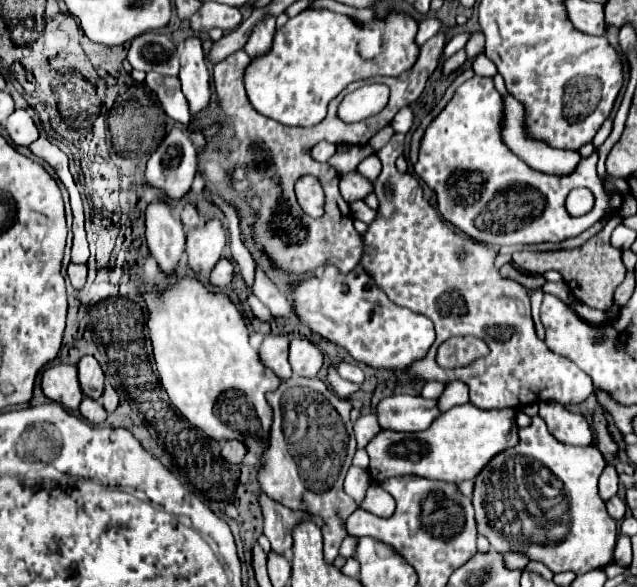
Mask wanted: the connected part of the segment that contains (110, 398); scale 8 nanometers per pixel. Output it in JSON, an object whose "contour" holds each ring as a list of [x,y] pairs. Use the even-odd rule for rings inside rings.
{"contour":[[[111,385],[105,387],[105,391],[103,391],[103,395],[101,395],[101,405],[105,407],[105,411],[115,411],[115,409],[117,409],[117,405],[119,405],[119,395],[117,395],[117,391],[115,391]]]}

